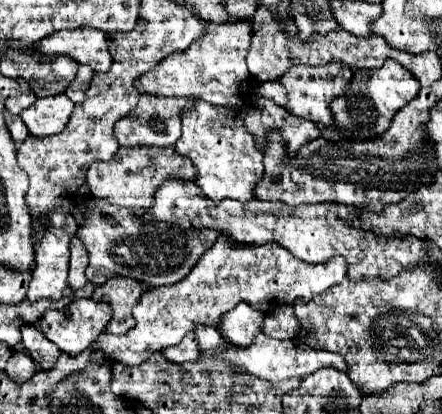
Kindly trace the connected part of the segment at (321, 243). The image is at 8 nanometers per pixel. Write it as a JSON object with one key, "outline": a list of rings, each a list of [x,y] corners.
{"outline":[[[168,179],[164,181],[156,193],[152,207],[142,215],[142,221],[166,221],[178,223],[182,227],[208,227],[220,233],[228,233],[236,241],[252,241],[262,245],[262,241],[280,241],[294,257],[306,263],[328,261],[332,255],[342,255],[348,261],[348,277],[352,279],[368,279],[368,277],[394,277],[404,269],[412,269],[422,253],[424,245],[416,237],[382,237],[372,231],[364,231],[360,227],[352,227],[348,219],[352,217],[352,209],[338,203],[302,203],[302,205],[286,205],[280,201],[212,201],[196,189],[192,181]]]}

